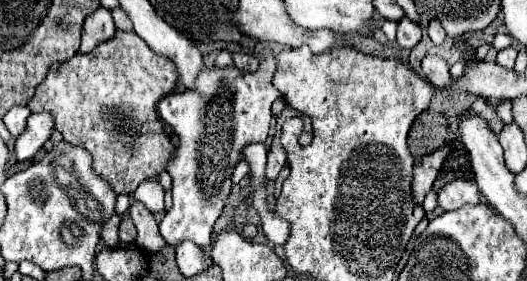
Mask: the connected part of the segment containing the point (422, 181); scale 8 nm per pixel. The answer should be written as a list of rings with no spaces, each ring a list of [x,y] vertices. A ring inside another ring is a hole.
[[[444,145],[442,149],[430,153],[430,155],[422,155],[414,159],[414,175],[412,175],[412,195],[414,195],[414,203],[422,203],[426,193],[432,189],[432,183],[436,181],[440,167],[446,159],[446,155],[450,153],[452,145]]]

